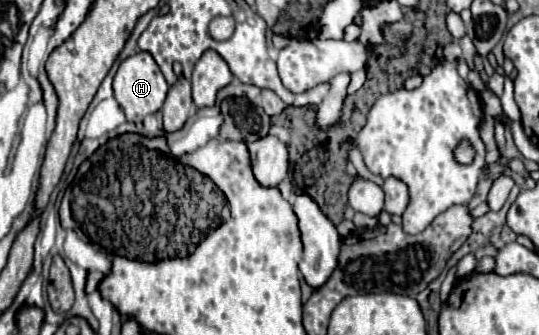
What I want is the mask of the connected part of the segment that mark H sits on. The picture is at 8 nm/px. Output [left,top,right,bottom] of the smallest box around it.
[114,52,168,124]

